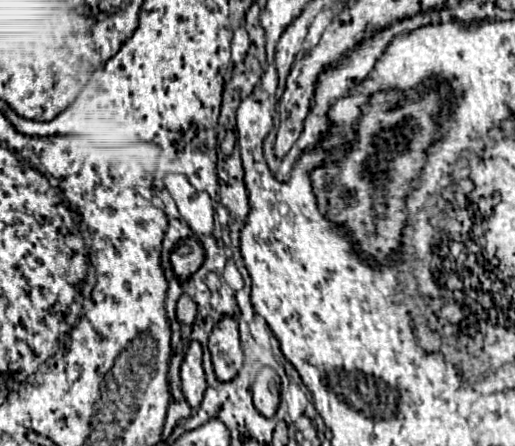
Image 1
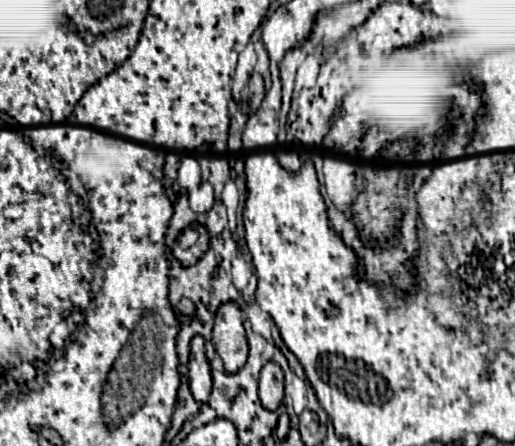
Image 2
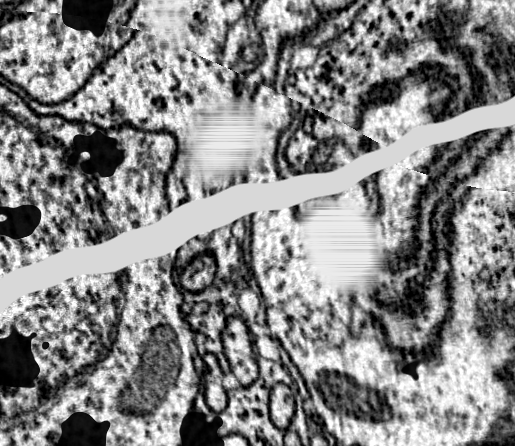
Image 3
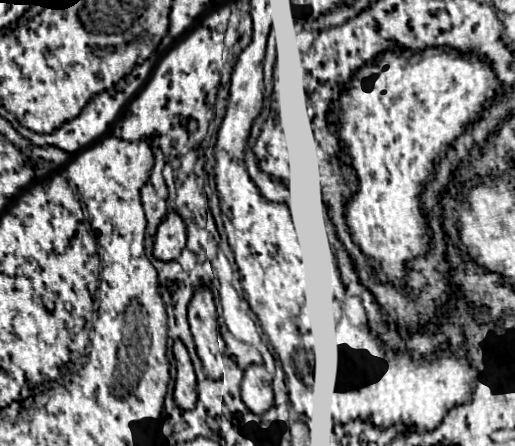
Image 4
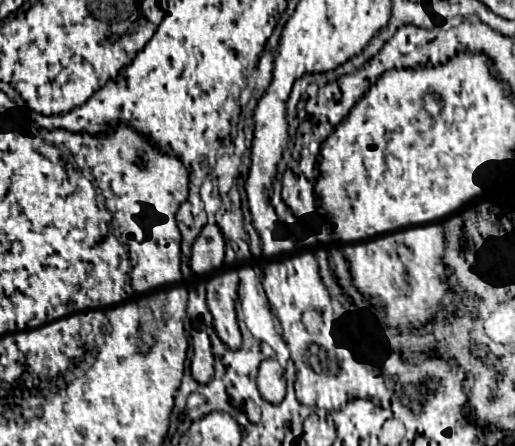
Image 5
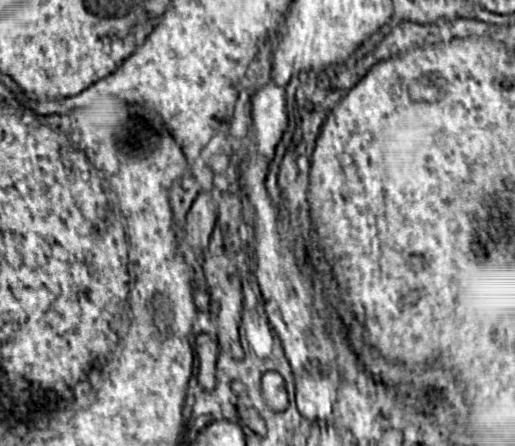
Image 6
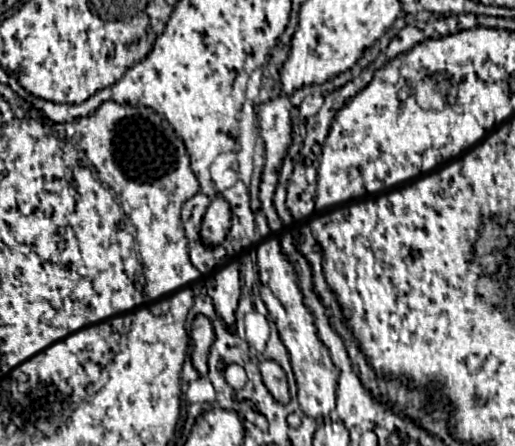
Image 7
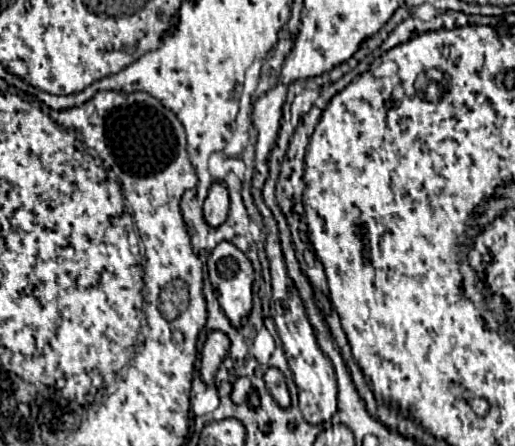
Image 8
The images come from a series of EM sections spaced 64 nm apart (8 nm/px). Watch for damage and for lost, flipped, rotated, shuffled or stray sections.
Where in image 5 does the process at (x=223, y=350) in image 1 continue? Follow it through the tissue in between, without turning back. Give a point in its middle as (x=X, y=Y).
(x=222, y=291)

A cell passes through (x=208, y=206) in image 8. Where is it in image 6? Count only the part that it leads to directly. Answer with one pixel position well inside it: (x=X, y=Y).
(x=203, y=216)

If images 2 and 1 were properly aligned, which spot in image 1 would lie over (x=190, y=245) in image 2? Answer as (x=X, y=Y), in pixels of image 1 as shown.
(x=189, y=251)

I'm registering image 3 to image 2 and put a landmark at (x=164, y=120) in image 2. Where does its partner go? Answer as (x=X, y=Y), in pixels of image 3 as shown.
(x=164, y=93)

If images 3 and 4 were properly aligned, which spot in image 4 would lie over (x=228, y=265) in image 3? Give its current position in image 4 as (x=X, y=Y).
(x=195, y=241)

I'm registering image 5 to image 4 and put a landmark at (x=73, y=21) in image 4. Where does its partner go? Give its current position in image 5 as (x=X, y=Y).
(x=82, y=7)

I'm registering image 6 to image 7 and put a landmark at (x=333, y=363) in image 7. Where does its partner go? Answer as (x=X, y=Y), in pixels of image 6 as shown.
(x=331, y=370)

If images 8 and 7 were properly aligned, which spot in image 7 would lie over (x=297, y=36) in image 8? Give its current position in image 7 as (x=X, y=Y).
(x=299, y=48)

